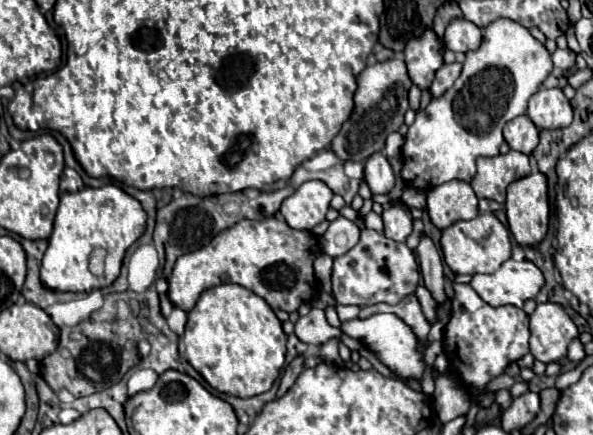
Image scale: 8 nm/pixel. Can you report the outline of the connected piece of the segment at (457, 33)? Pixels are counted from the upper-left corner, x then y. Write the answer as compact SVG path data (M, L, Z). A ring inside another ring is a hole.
M453 19L445 31L445 47L455 53L467 53L481 45L481 29L467 19Z

